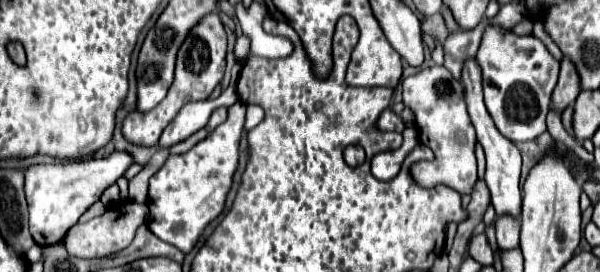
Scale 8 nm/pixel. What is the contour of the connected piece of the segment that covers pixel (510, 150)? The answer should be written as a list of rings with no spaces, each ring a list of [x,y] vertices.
[[[475,58],[465,62],[465,70],[463,70],[463,86],[465,86],[465,102],[469,108],[469,116],[471,122],[477,130],[477,140],[481,142],[483,150],[485,150],[485,160],[487,160],[487,170],[485,170],[485,184],[491,192],[491,202],[495,208],[497,218],[503,214],[509,214],[513,218],[517,218],[521,214],[521,188],[519,188],[519,174],[521,174],[521,154],[517,150],[517,146],[513,142],[509,142],[493,124],[485,102],[483,102],[483,94],[481,94],[481,68],[477,66]]]

